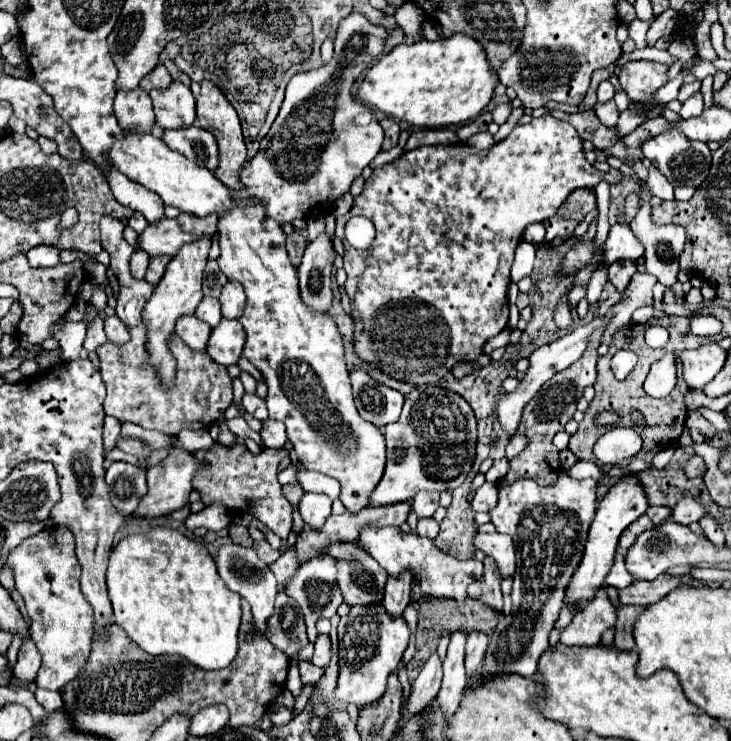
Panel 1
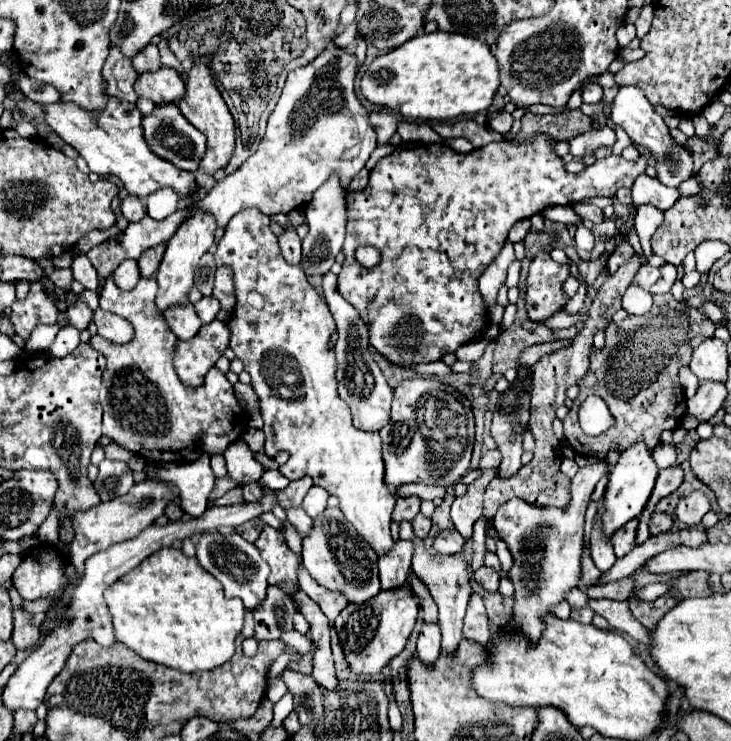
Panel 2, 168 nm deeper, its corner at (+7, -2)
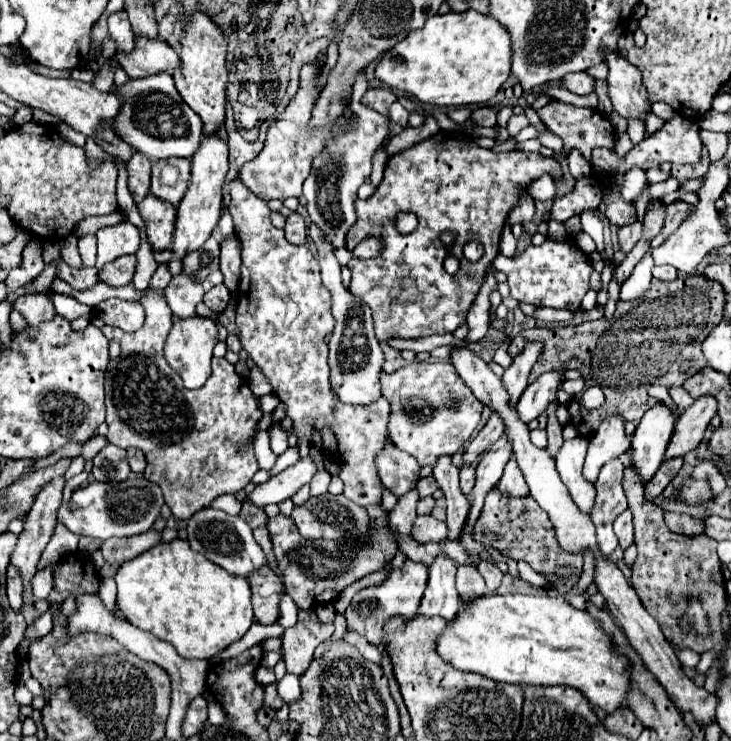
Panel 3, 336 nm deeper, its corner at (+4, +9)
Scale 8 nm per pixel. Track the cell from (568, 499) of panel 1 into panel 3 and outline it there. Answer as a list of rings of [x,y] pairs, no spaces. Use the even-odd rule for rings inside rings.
[[[609,415],[597,429],[597,433],[589,439],[589,451],[583,465],[583,477],[587,481],[595,481],[601,467],[629,449],[631,441],[625,435],[625,421],[621,415]]]

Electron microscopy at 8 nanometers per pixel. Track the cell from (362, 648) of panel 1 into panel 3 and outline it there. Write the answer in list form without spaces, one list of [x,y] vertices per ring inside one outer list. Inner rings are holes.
[[[407,559],[403,563],[403,567],[401,569],[393,569],[389,573],[389,577],[381,585],[367,587],[367,589],[359,591],[353,597],[351,605],[345,611],[347,627],[353,629],[353,631],[357,631],[359,635],[363,635],[369,643],[379,645],[381,637],[383,637],[383,625],[385,625],[385,621],[389,617],[403,615],[405,619],[411,619],[411,617],[417,615],[417,609],[419,609],[425,585],[427,585],[427,565]]]

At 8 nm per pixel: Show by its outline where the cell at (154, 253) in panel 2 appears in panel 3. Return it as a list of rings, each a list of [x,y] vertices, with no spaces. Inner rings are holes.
[[[151,193],[137,207],[147,225],[147,237],[153,249],[155,251],[169,249],[173,239],[173,229],[175,229],[177,207]]]

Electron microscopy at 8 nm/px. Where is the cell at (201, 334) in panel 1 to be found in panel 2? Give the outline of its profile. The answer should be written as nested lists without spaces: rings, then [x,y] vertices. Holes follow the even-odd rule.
[[[184,304],[182,308],[168,308],[168,312],[164,312],[164,318],[166,318],[170,330],[178,336],[178,340],[194,338],[202,326],[192,304]]]

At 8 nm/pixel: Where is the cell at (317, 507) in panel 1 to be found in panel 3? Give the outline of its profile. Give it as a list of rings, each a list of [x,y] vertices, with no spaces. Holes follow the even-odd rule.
[[[325,469],[319,471],[319,473],[311,479],[311,495],[323,495],[323,493],[327,493],[329,481],[331,481],[331,475],[329,475]]]

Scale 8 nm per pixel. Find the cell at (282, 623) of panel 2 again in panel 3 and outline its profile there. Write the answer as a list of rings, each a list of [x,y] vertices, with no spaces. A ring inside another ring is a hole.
[[[261,567],[249,575],[249,583],[253,591],[255,619],[261,625],[273,625],[275,617],[279,617],[279,577],[275,577],[271,569]]]

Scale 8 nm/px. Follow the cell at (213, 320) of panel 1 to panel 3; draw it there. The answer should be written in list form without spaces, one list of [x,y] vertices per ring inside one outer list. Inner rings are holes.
[[[223,283],[217,285],[217,287],[213,287],[211,291],[207,291],[205,297],[203,297],[205,305],[209,309],[215,309],[215,311],[223,311],[227,307],[229,299],[231,299],[231,293],[229,293],[229,289]]]

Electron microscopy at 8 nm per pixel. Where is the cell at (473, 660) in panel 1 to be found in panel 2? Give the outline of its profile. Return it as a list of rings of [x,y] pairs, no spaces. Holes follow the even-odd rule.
[[[474,594],[468,602],[468,610],[464,616],[464,638],[480,642],[484,646],[490,640],[490,636],[492,636],[492,630],[484,610],[484,602],[478,594]]]

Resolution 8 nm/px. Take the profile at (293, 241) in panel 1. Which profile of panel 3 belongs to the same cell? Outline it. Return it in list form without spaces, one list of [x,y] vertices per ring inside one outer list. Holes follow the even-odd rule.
[[[297,211],[287,217],[285,237],[287,237],[287,241],[291,241],[293,245],[303,245],[305,239],[307,239],[307,229],[305,229],[303,217],[301,217]]]

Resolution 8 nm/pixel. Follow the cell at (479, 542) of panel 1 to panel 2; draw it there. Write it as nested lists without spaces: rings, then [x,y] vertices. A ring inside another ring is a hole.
[[[442,530],[436,540],[434,540],[434,548],[440,554],[458,554],[464,550],[464,536],[460,536],[460,532],[452,530]]]

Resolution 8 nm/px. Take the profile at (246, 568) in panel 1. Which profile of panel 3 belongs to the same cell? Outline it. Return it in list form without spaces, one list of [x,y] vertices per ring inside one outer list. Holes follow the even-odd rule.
[[[203,507],[191,515],[191,519],[187,523],[187,539],[189,539],[193,551],[203,553],[209,561],[217,563],[231,575],[247,577],[255,569],[263,567],[267,563],[263,557],[263,549],[259,549],[259,543],[253,537],[251,527],[241,517],[227,515],[225,511],[219,511],[213,507]]]

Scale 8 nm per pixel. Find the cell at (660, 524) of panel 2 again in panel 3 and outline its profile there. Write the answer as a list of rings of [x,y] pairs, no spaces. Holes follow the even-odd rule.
[[[665,513],[665,523],[671,531],[675,533],[683,533],[687,537],[695,537],[695,535],[703,535],[705,533],[705,519],[695,519],[691,515],[683,515],[683,513]]]

